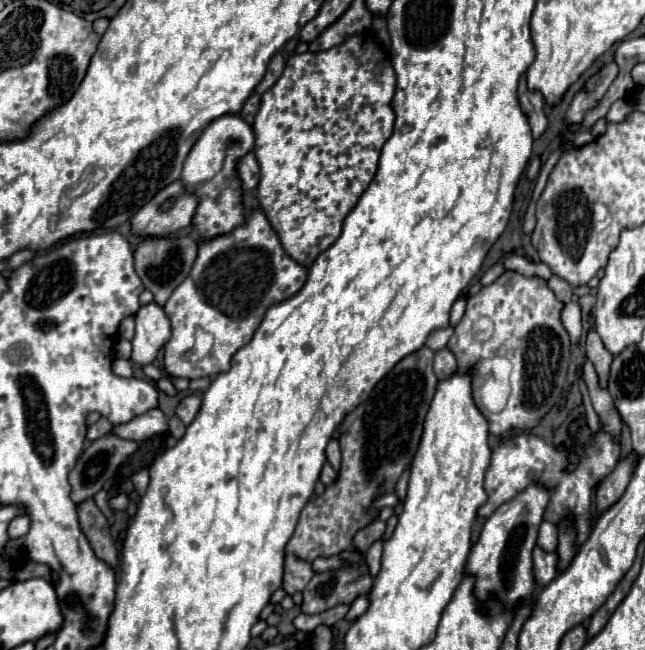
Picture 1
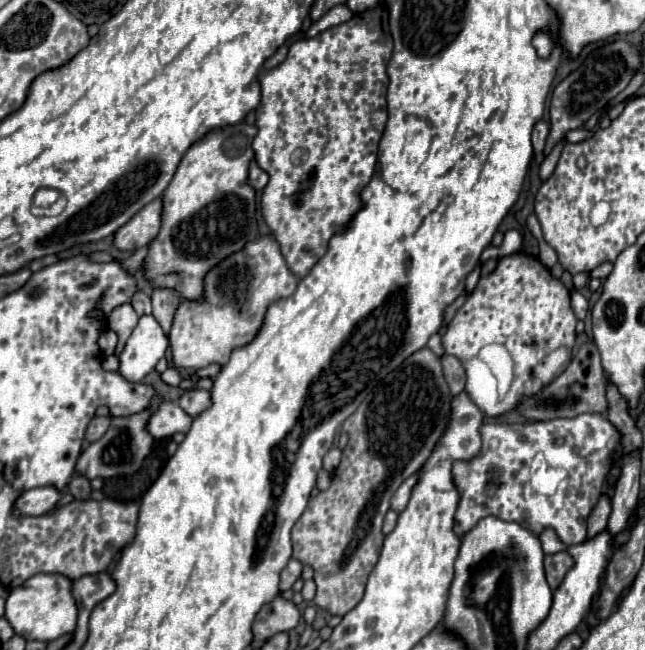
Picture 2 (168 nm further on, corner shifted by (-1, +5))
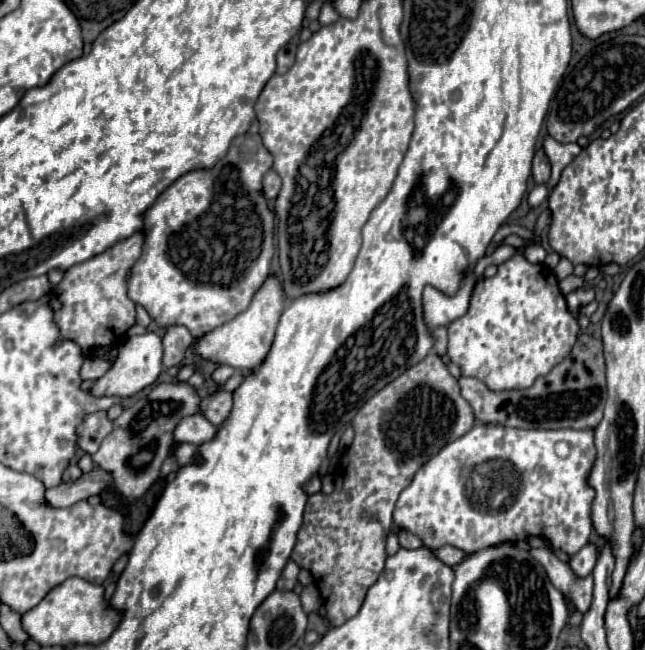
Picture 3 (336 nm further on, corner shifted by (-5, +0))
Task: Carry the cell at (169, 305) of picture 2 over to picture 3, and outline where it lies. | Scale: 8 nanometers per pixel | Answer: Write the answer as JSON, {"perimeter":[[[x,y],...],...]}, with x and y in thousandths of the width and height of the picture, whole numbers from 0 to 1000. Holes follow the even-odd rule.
{"perimeter":[[[284,500],[259,503],[253,515],[253,565],[259,568],[278,562],[296,528],[299,528],[299,515],[293,512],[290,503]]]}

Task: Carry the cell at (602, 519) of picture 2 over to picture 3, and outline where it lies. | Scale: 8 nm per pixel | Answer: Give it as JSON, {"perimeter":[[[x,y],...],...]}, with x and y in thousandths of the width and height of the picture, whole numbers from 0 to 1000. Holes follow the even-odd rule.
{"perimeter":[[[910,835],[898,851],[891,851],[885,857],[882,869],[895,885],[913,885],[919,878],[919,872],[922,872],[922,863],[926,863],[926,838]]]}

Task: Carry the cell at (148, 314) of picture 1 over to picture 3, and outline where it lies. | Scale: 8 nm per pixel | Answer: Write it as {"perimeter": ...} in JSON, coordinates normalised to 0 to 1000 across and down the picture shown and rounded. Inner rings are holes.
{"perimeter":[[[228,509],[222,515],[197,518],[184,531],[184,546],[175,555],[175,565],[157,583],[150,583],[150,589],[141,595],[141,605],[144,608],[184,608],[184,611],[203,611],[216,605],[219,598],[240,589],[243,577],[253,568],[250,549],[253,549],[253,534],[250,534],[250,518],[243,512]]]}

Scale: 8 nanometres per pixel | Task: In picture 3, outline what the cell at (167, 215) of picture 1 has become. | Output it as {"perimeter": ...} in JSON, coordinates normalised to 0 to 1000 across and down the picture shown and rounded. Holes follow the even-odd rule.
{"perimeter":[[[212,355],[144,398],[104,414],[98,432],[85,442],[98,466],[98,475],[85,478],[85,497],[95,515],[122,528],[132,543],[147,531],[188,531],[197,503],[209,497],[209,466],[197,457],[197,414],[216,398],[222,374],[225,358]]]}

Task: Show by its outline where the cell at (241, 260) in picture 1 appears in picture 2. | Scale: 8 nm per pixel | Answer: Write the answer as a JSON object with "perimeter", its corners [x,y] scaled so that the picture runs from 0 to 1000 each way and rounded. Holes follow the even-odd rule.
{"perimeter":[[[420,363],[389,372],[374,388],[346,400],[346,406],[330,412],[318,428],[318,462],[309,468],[284,465],[271,480],[262,514],[271,563],[309,569],[333,557],[352,560],[361,538],[383,532],[395,514],[402,514],[414,471],[448,458],[460,434],[433,388],[433,375]]]}

